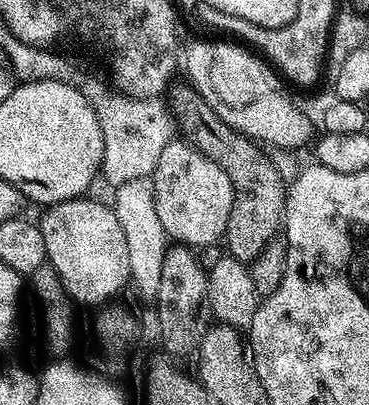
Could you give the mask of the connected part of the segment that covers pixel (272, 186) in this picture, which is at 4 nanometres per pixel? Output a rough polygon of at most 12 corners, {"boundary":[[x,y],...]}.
{"boundary":[[191,84],[170,111],[187,143],[226,170],[227,255],[251,265],[281,231],[286,180]]}

